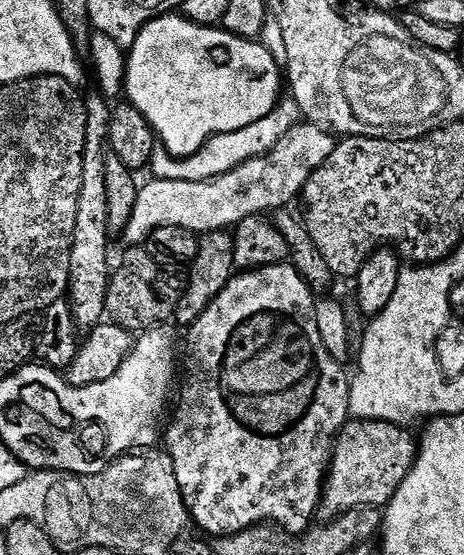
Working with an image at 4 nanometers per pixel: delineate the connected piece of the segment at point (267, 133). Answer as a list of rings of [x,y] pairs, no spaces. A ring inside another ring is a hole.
[[[288,98],[278,102],[274,110],[266,118],[260,118],[258,122],[242,127],[241,130],[216,135],[204,143],[202,149],[198,150],[194,155],[187,157],[172,156],[166,150],[164,144],[158,142],[153,149],[153,155],[150,160],[149,169],[152,172],[151,175],[157,180],[208,181],[211,177],[218,177],[223,173],[236,169],[244,161],[268,155],[282,137],[301,123],[301,120],[300,107],[298,107],[296,100]]]

